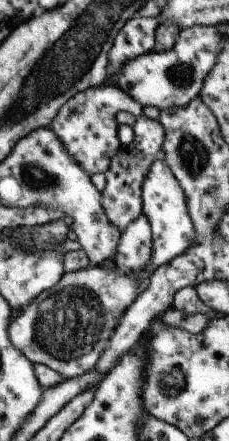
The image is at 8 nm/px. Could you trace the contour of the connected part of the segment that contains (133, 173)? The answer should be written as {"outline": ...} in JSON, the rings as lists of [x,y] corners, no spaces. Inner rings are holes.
{"outline":[[[138,114],[136,122],[131,126],[132,140],[120,145],[118,152],[110,159],[109,167],[104,173],[104,188],[99,192],[100,206],[108,219],[108,223],[122,232],[129,222],[141,214],[141,186],[150,165],[159,161],[162,155],[161,146],[164,140],[162,125],[156,120]]]}

